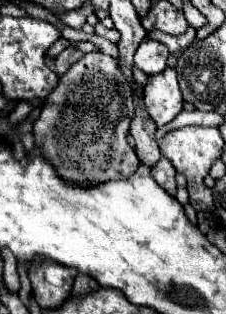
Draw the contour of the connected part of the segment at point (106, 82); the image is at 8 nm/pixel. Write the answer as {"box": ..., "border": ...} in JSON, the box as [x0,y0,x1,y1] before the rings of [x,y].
{"box":[33,50,139,186],"border":[[[99,50],[85,54],[79,58],[65,76],[61,76],[55,90],[45,98],[41,116],[33,124],[35,144],[41,148],[51,162],[55,162],[55,168],[63,178],[75,184],[83,186],[95,186],[99,182],[107,182],[111,178],[121,178],[127,174],[133,174],[139,166],[139,158],[135,150],[127,144],[129,134],[129,122],[131,114],[135,112],[133,100],[131,100],[131,84],[123,78],[123,72],[119,70],[119,64],[113,56],[103,54]]]}

